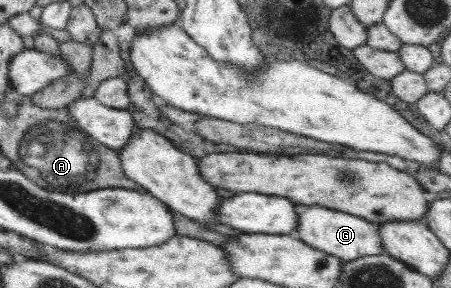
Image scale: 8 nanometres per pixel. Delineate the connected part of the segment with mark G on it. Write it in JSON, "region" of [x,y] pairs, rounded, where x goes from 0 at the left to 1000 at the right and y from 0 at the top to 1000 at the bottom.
{"region":[[[654,708],[654,722],[661,771],[656,771],[659,795],[652,816],[687,858],[716,872],[721,882],[741,885],[761,913],[814,885],[851,878],[838,809],[838,778],[827,778],[798,750],[776,747],[772,736],[714,715]]]}

